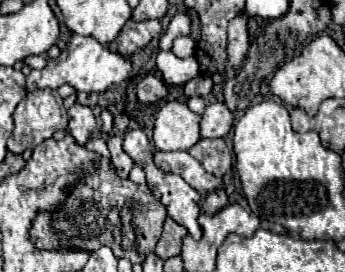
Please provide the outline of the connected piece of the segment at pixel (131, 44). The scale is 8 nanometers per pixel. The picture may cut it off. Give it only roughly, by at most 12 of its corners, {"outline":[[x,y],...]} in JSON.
{"outline":[[158,19],[126,21],[108,47],[130,57],[162,33]]}

